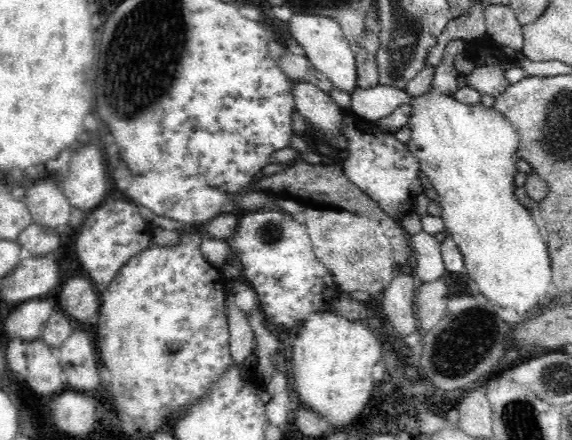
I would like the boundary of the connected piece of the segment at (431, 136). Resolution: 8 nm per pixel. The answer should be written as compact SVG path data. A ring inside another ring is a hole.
M431 87L429 93L425 95L419 95L419 97L413 97L411 99L411 109L413 109L413 117L407 121L407 127L411 129L411 141L407 143L409 145L409 151L415 153L415 157L419 157L419 165L421 165L421 171L429 177L429 181L433 183L437 195L439 195L439 205L441 205L441 219L445 221L445 231L451 233L451 239L457 243L457 247L461 249L463 253L463 259L465 259L465 277L469 281L473 281L477 285L477 293L481 297L487 297L491 301L495 301L501 309L515 309L517 315L521 317L521 321L527 321L529 317L535 317L531 315L533 309L539 309L539 305L543 303L543 299L547 297L547 293L553 293L555 287L553 287L553 267L551 267L551 255L549 255L549 245L547 241L543 239L543 225L539 219L535 219L531 215L531 211L515 197L515 185L513 185L513 177L519 173L519 167L517 167L517 161L521 161L521 157L517 155L519 151L519 133L517 129L505 119L501 117L499 113L495 113L495 109L491 107L489 101L483 101L483 103L477 103L477 105L465 105L465 103L459 103L453 99L451 93L439 93Z

